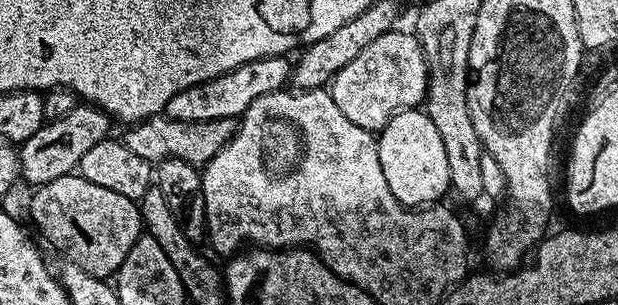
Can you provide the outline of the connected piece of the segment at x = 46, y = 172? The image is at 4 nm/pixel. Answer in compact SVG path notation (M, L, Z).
M78 104L74 112L66 112L62 120L45 122L42 128L38 128L38 132L34 132L34 136L30 136L30 140L19 143L19 177L23 181L25 178L32 188L39 188L50 184L50 180L58 180L73 173L79 167L82 156L86 156L87 150L109 137L108 122L109 115L91 104Z

